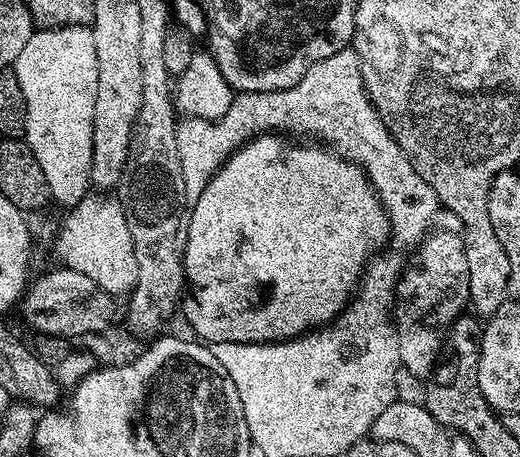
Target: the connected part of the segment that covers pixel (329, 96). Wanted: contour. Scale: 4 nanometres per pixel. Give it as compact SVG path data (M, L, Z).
M351 50L315 62L301 81L287 90L234 95L227 114L217 120L204 120L198 116L182 119L177 125L177 149L183 170L184 203L192 206L199 202L199 194L203 194L207 182L221 165L256 136L293 134L289 132L310 132L318 136L313 138L324 142L338 156L358 164L369 175L369 181L389 215L392 243L401 248L416 249L434 227L433 219L439 209L435 190L427 186L415 166L411 166L407 154L403 154L399 142L395 142L383 118L379 118L377 108L363 86L359 54Z

